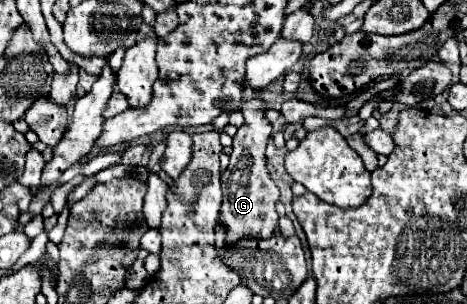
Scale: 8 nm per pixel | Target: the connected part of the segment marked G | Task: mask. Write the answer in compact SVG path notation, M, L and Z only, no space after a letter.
M255 89L253 97L243 101L241 113L245 123L239 127L237 135L233 137L233 153L229 167L221 175L223 187L223 205L219 221L227 227L227 245L235 245L241 237L271 237L277 231L277 213L275 203L279 201L279 189L271 181L267 167L265 167L265 147L271 137L271 123L267 119L267 101L259 95L263 89Z

